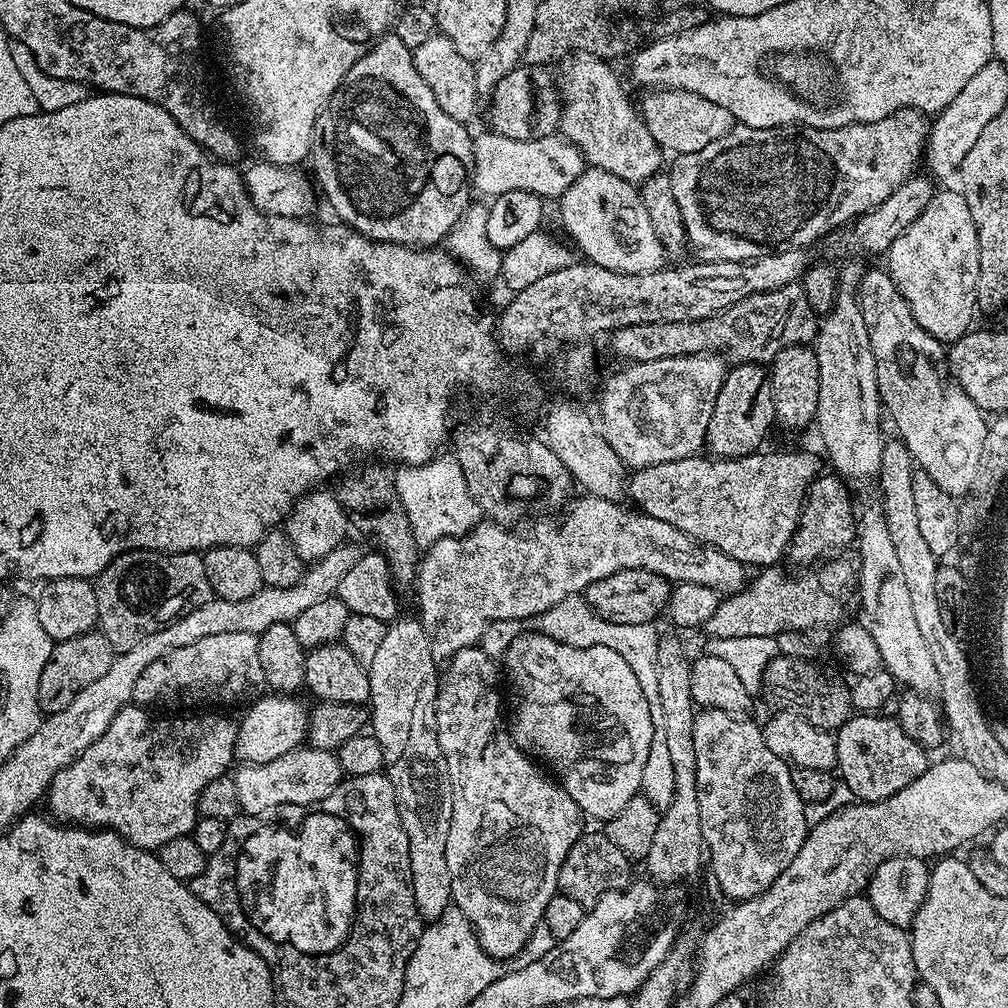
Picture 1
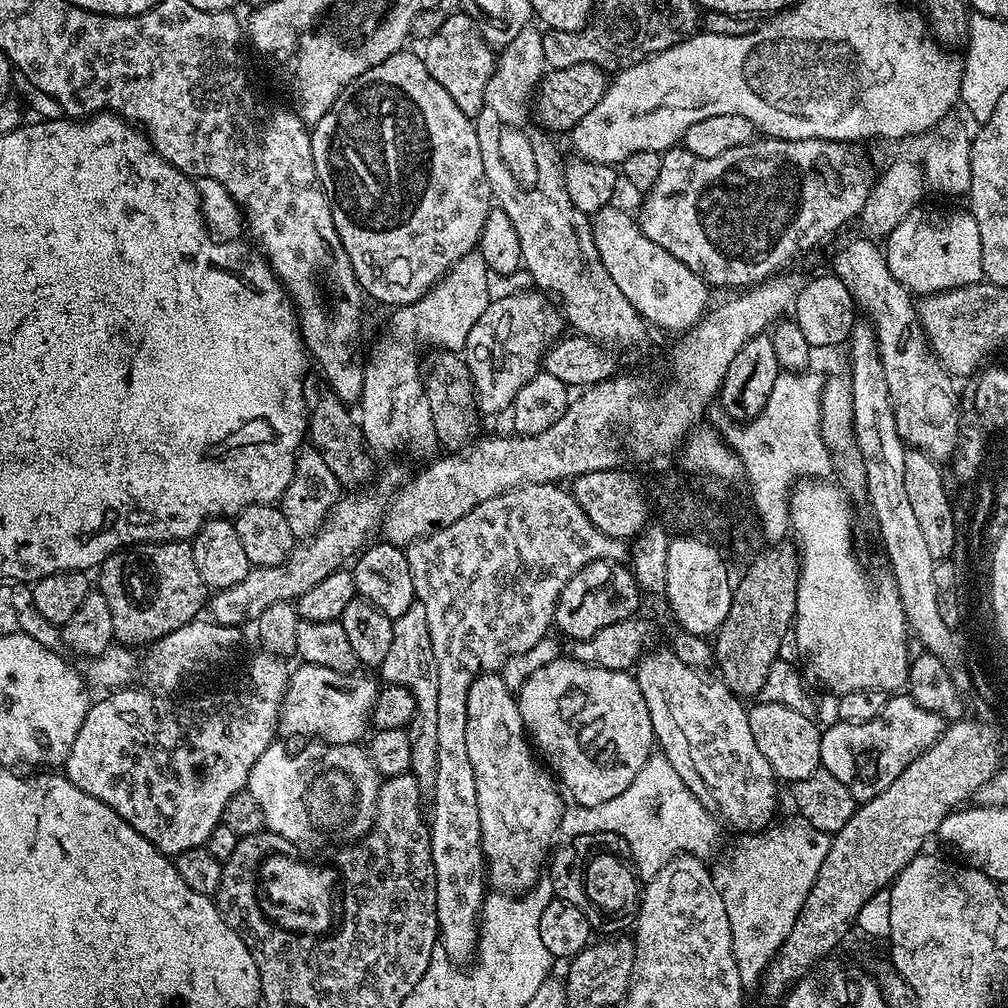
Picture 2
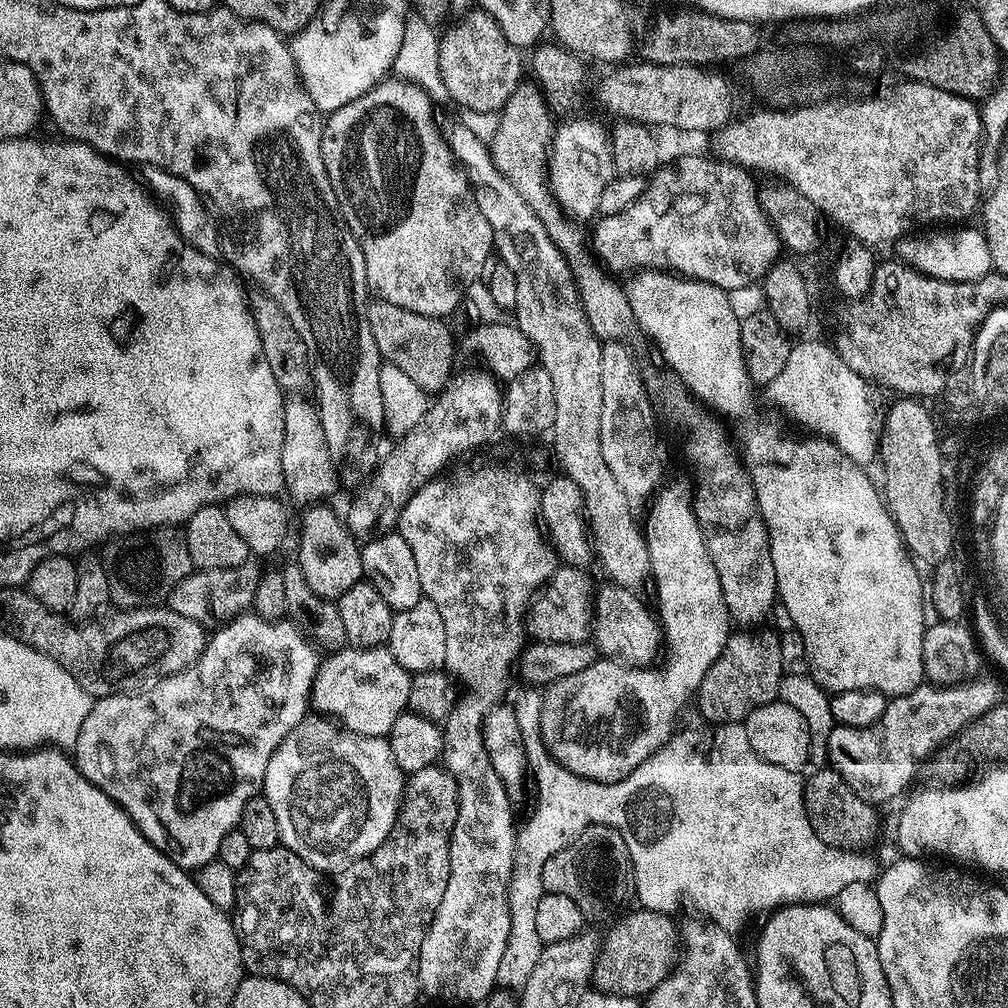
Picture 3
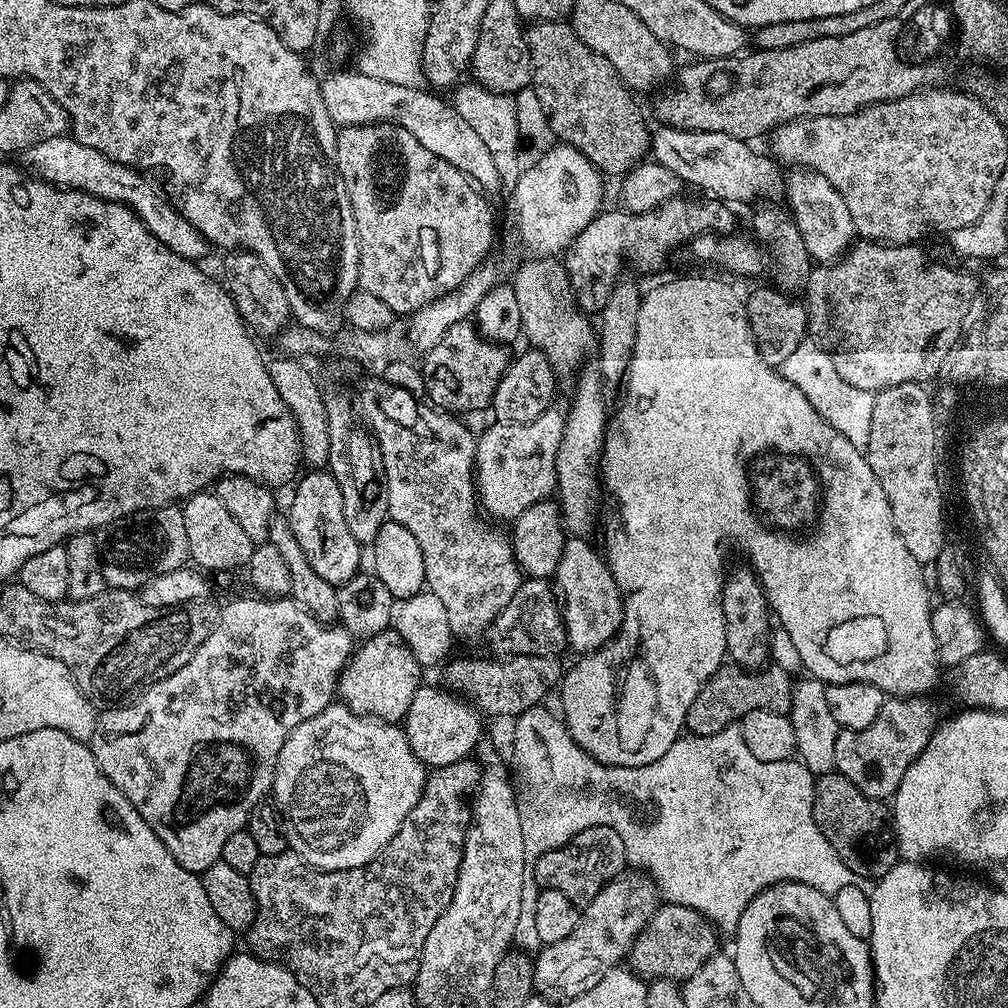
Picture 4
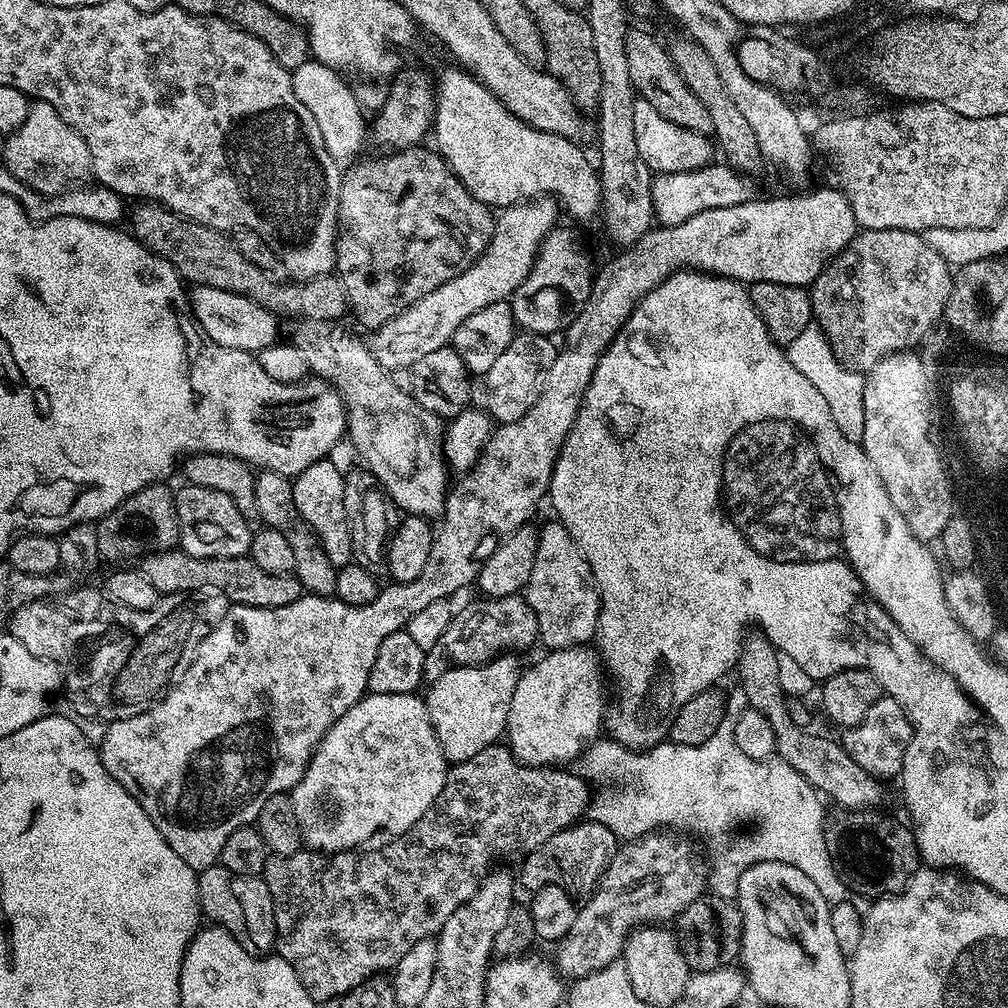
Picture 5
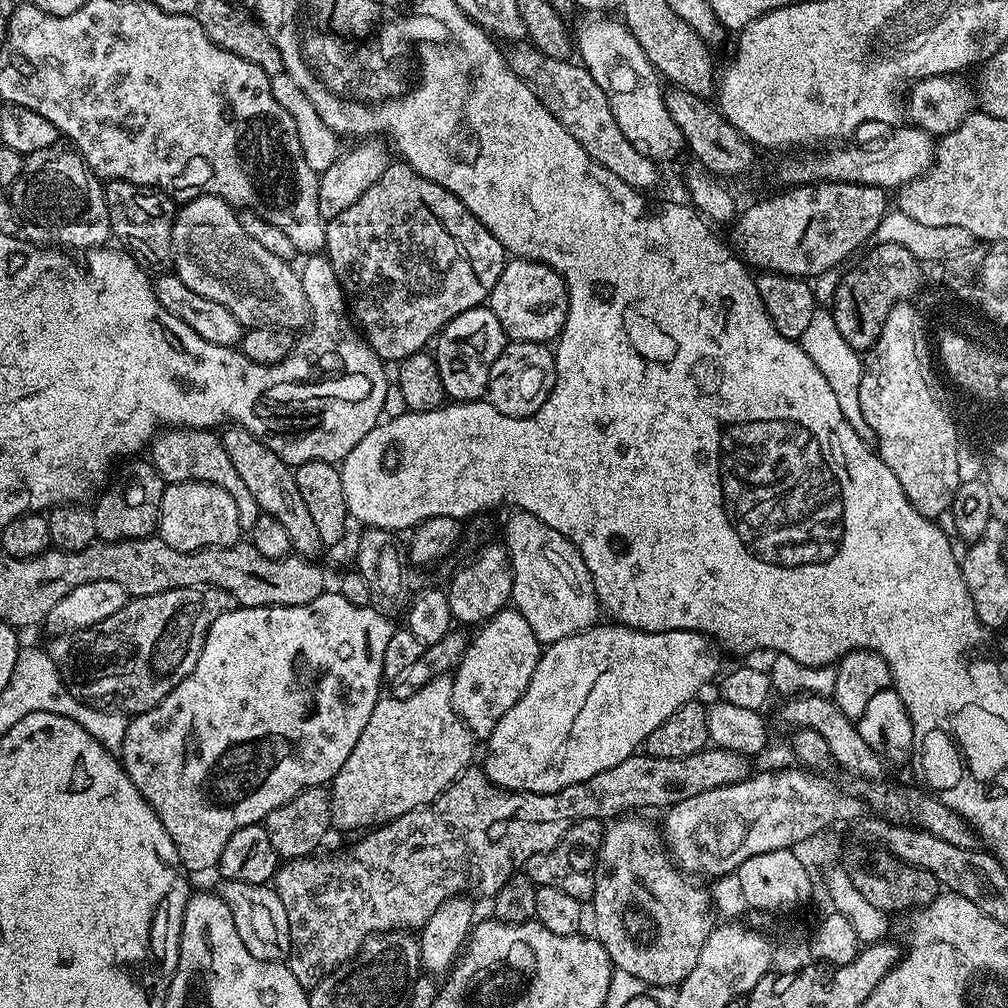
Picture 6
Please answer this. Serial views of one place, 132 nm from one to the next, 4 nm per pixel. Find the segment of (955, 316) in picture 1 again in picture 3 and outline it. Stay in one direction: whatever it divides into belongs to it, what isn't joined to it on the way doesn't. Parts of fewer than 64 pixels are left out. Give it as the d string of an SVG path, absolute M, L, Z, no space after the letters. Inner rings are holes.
M968 226L953 227L956 228L953 232L924 232L928 230L920 230L917 231L920 232L917 236L905 234L898 241L898 247L900 247L899 259L907 264L909 268L916 268L922 274L932 276L935 280L981 280L983 276L993 271L988 243L979 227L964 227Z

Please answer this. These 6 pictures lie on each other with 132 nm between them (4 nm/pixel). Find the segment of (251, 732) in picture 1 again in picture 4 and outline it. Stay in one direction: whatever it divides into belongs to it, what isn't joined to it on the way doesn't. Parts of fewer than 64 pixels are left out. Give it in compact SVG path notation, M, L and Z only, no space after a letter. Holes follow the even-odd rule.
M395 627L382 630L374 634L369 640L363 641L353 651L348 664L340 671L338 681L338 700L352 712L360 716L370 716L377 720L387 720L389 722L403 721L406 710L410 710L410 702L414 702L414 694L422 687L420 680L420 665L410 654L410 646L402 642L402 634L398 634Z

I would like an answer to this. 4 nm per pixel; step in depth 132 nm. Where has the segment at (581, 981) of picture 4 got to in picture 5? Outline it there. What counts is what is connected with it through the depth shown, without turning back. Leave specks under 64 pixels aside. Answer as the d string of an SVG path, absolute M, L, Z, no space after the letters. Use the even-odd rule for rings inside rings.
M657 830L617 847L595 892L579 905L570 934L559 941L560 949L554 955L557 972L578 981L586 974L617 963L628 936L637 926L675 921L680 912L705 895L705 861L703 864L692 857L692 848L683 838L668 830Z

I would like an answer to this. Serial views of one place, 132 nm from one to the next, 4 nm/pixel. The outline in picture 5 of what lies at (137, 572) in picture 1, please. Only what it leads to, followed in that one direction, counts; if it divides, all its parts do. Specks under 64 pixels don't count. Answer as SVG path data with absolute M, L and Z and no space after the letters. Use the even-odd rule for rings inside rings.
M164 482L146 486L98 521L95 529L101 561L109 560L112 566L120 566L123 560L139 561L155 552L171 552L179 545L176 492L168 486Z

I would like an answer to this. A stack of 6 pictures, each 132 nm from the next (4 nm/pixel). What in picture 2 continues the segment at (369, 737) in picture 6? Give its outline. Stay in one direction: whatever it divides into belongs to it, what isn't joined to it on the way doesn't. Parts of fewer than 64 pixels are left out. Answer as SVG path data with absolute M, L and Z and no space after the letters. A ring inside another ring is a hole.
M273 742L254 762L248 775L247 792L254 794L255 801L262 808L264 827L281 841L284 840L293 849L328 848L331 844L355 845L363 840L364 835L372 829L376 817L376 799L382 783L371 755L355 744L325 744L308 742L305 748L297 752L287 752L280 742Z

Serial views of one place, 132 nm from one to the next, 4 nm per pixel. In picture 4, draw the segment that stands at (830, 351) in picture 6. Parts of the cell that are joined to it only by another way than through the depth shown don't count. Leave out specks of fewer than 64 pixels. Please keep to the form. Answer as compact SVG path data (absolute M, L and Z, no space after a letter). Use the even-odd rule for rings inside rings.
M805 338L786 357L786 362L778 365L778 371L786 378L786 382L798 386L798 390L806 394L810 406L814 406L814 410L818 410L818 414L822 414L822 418L830 422L830 426L834 426L838 434L842 434L842 438L848 439L856 448L867 449L876 397L866 390L858 390L858 386L850 386L850 382L846 382L846 378L842 378L838 370L834 370L834 362L830 354L824 351L815 340Z

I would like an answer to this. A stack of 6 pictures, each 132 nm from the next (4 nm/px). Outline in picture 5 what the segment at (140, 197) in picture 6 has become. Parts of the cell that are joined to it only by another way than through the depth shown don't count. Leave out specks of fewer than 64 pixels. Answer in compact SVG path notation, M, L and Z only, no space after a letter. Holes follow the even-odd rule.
M140 202L135 206L137 208L133 212L131 209L130 212L131 235L135 236L155 256L161 256L166 262L170 262L170 266L174 266L189 285L205 284L217 287L218 290L228 290L234 294L244 295L256 302L258 306L280 316L286 314L292 316L291 318L329 322L340 322L344 312L346 316L348 295L339 276L329 274L313 280L291 282L292 284L277 283L267 272L246 259L236 249L231 239L218 229L202 226L193 220L186 220L169 208L163 208L161 204Z

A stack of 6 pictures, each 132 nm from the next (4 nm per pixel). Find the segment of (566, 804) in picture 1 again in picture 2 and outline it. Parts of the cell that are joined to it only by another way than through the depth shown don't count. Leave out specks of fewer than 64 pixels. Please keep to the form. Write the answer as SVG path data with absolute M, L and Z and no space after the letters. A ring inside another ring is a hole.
M485 672L477 676L470 686L470 694L466 698L466 750L470 753L470 765L473 767L474 783L477 787L478 818L481 819L481 850L484 851L487 883L497 892L519 893L533 883L531 880L535 878L536 871L543 864L545 867L550 849L553 847L552 839L557 839L560 819L566 804L565 801L560 801L562 792L557 781L538 759L524 731L517 697L513 689L506 686L503 675Z

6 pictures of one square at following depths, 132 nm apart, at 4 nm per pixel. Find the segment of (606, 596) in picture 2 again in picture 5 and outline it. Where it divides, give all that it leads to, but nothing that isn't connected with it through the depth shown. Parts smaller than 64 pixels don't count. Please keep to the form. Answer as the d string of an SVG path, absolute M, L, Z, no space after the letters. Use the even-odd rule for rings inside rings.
M523 595L503 596L497 600L480 598L477 604L468 604L465 608L457 607L452 614L450 626L438 637L438 642L430 646L424 653L424 680L431 682L442 678L446 670L454 670L462 664L486 664L501 654L520 654L523 648L528 648L539 641L538 618L534 618L534 610L530 610L527 599Z

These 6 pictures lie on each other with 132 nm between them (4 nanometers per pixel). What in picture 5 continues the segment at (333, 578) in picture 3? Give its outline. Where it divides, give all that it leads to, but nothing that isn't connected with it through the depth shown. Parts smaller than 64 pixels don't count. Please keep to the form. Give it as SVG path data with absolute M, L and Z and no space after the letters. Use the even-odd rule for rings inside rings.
M325 458L306 466L292 480L294 490L294 506L298 514L302 514L304 521L312 527L312 533L318 538L322 550L326 550L326 558L337 566L353 563L352 539L350 526L346 518L344 505L345 473L335 464L335 459Z

